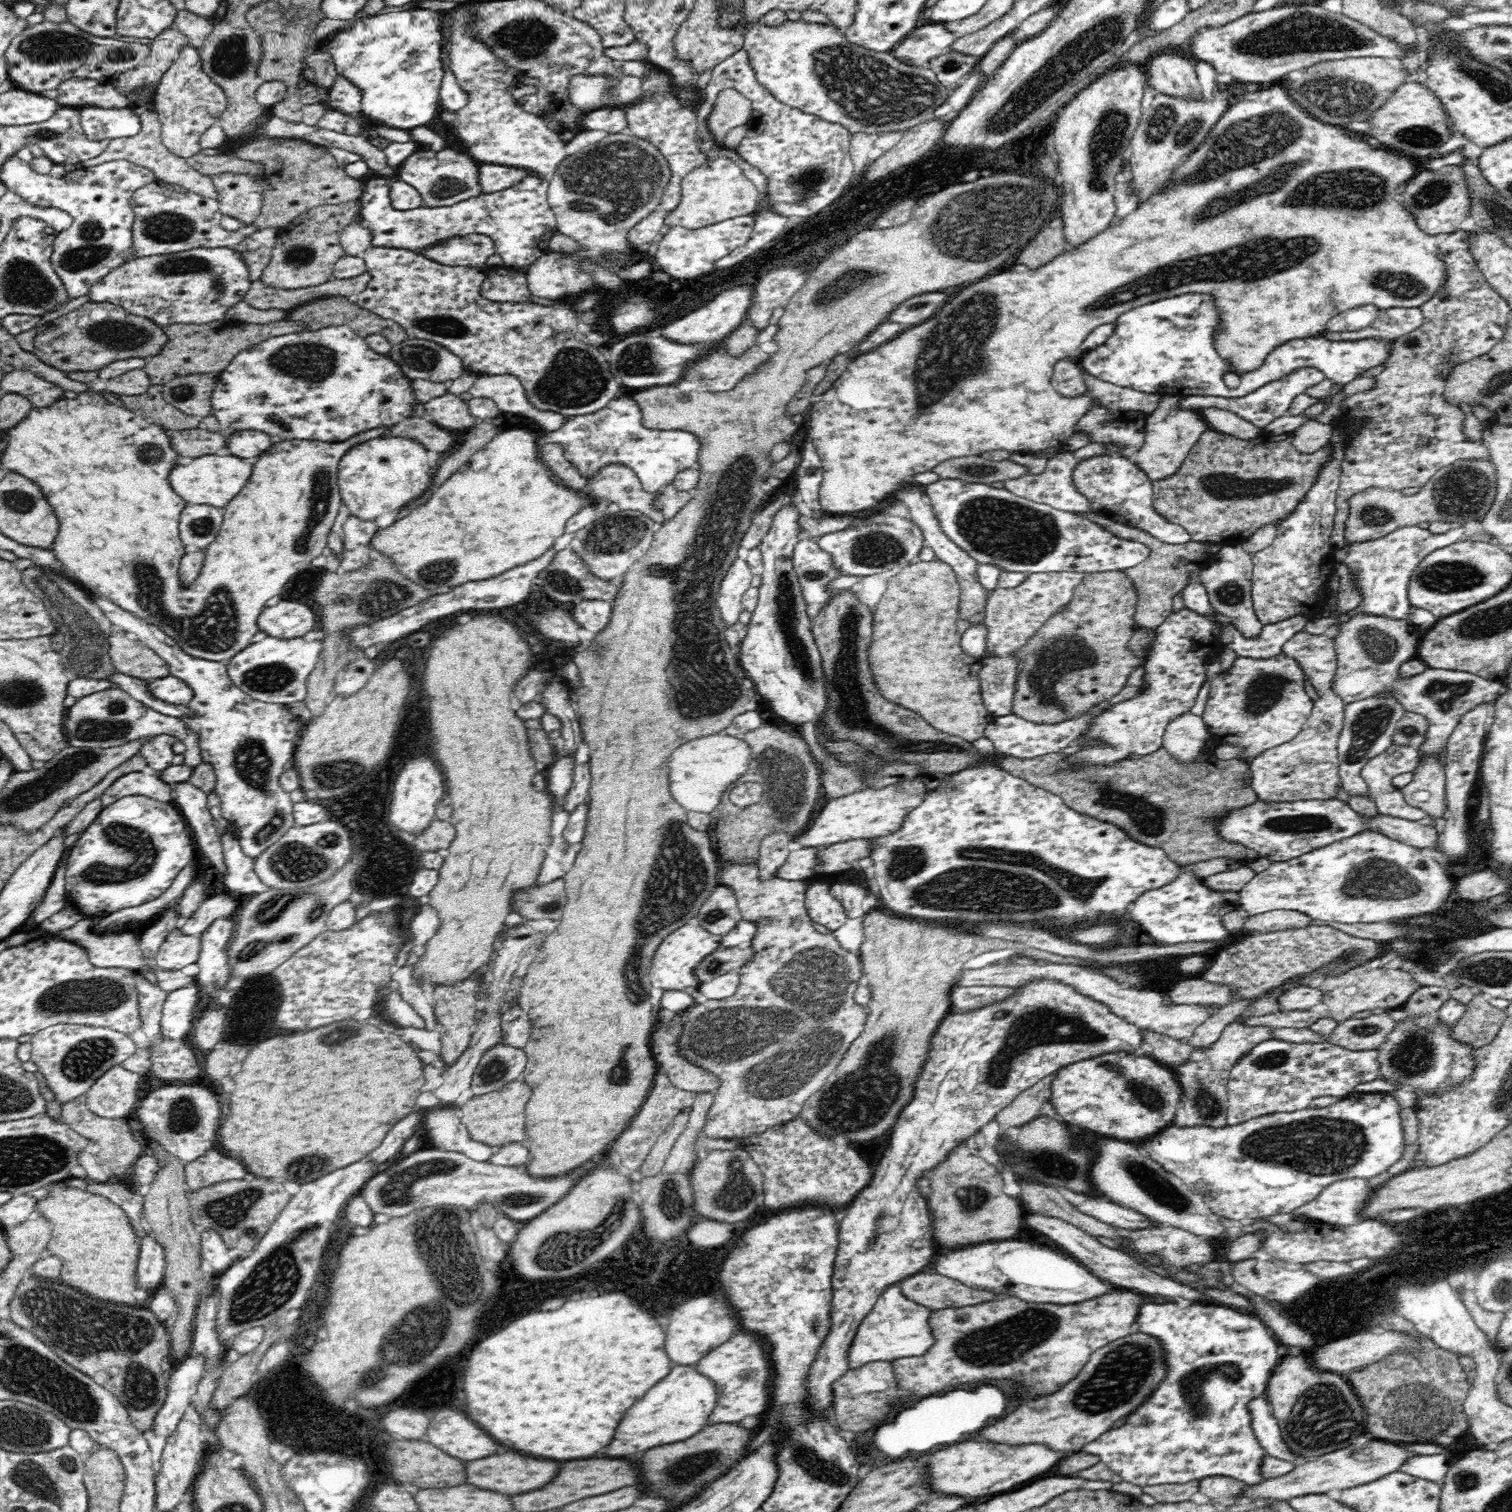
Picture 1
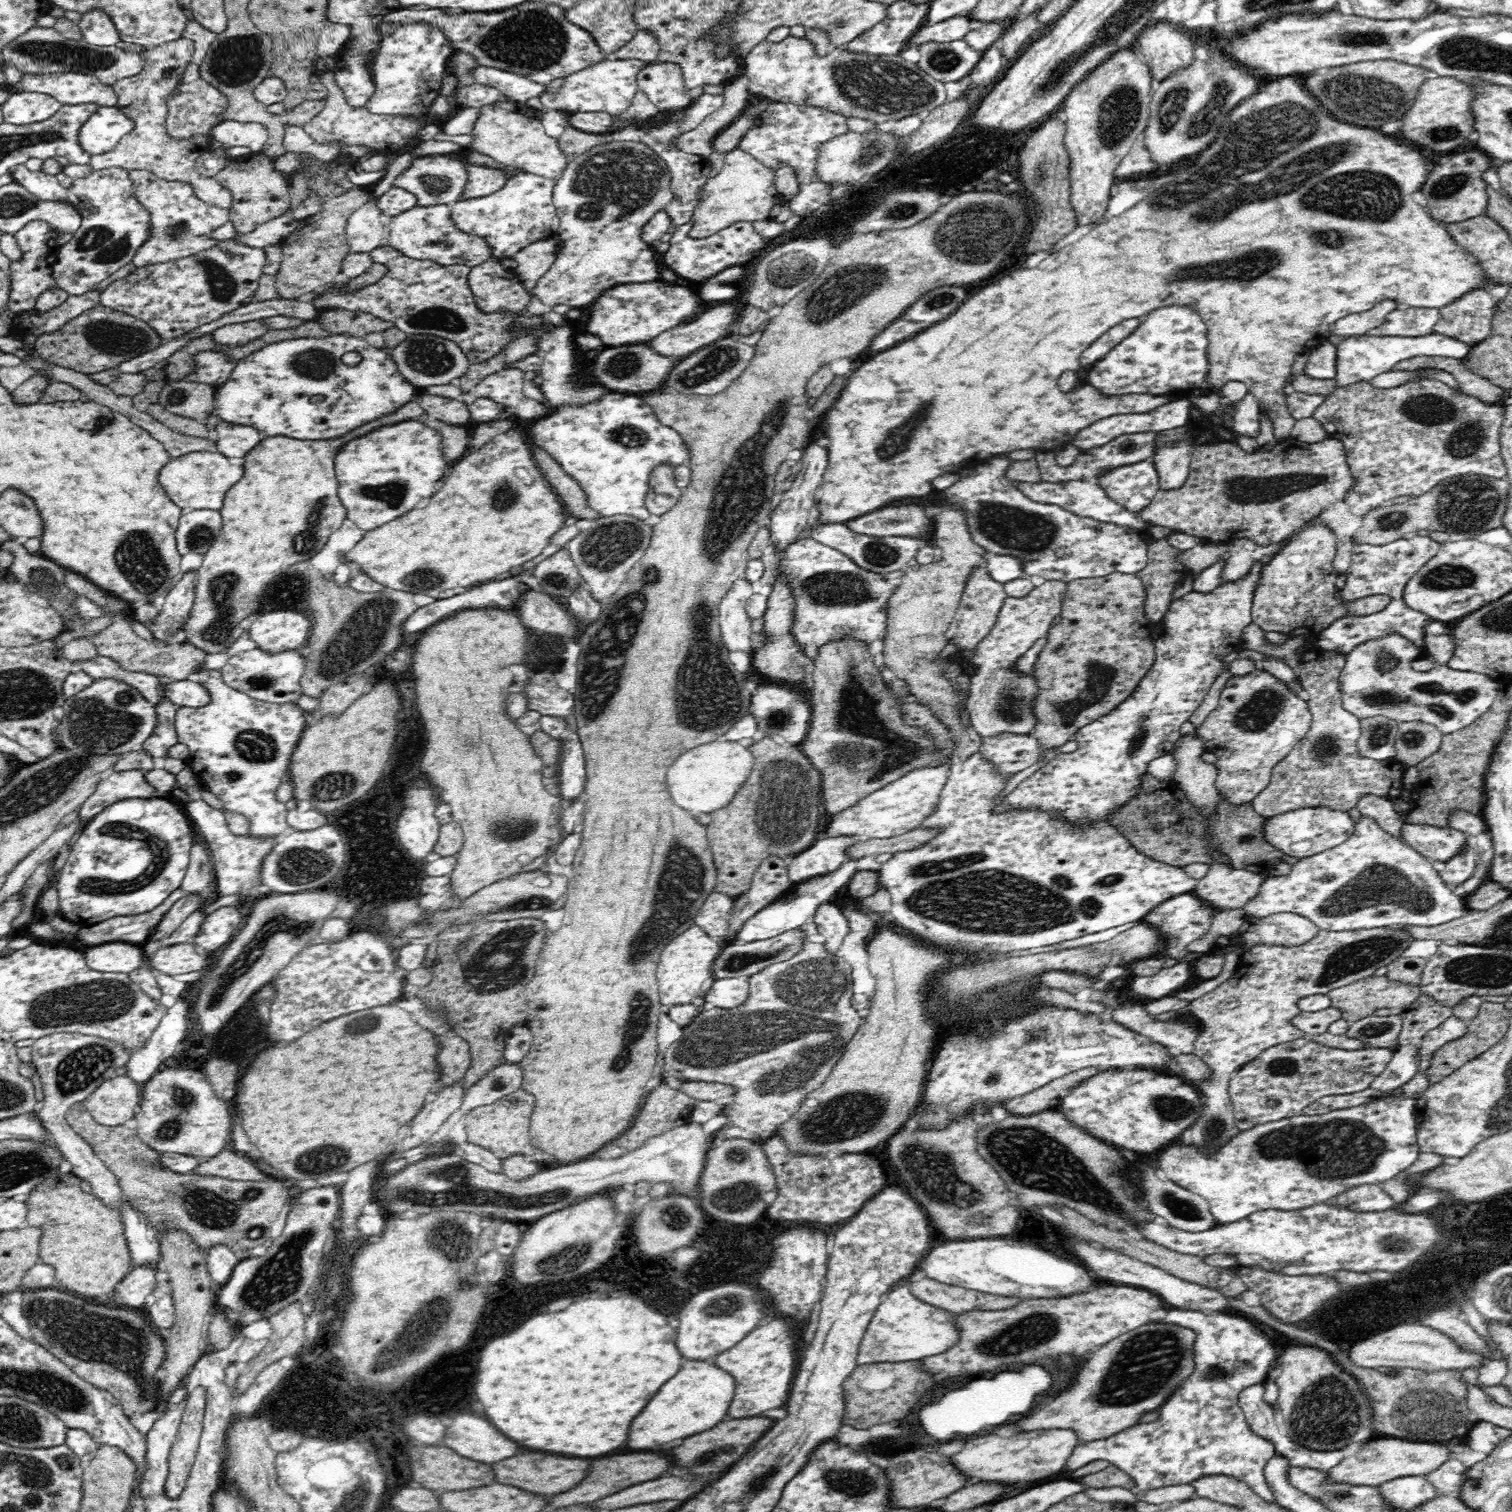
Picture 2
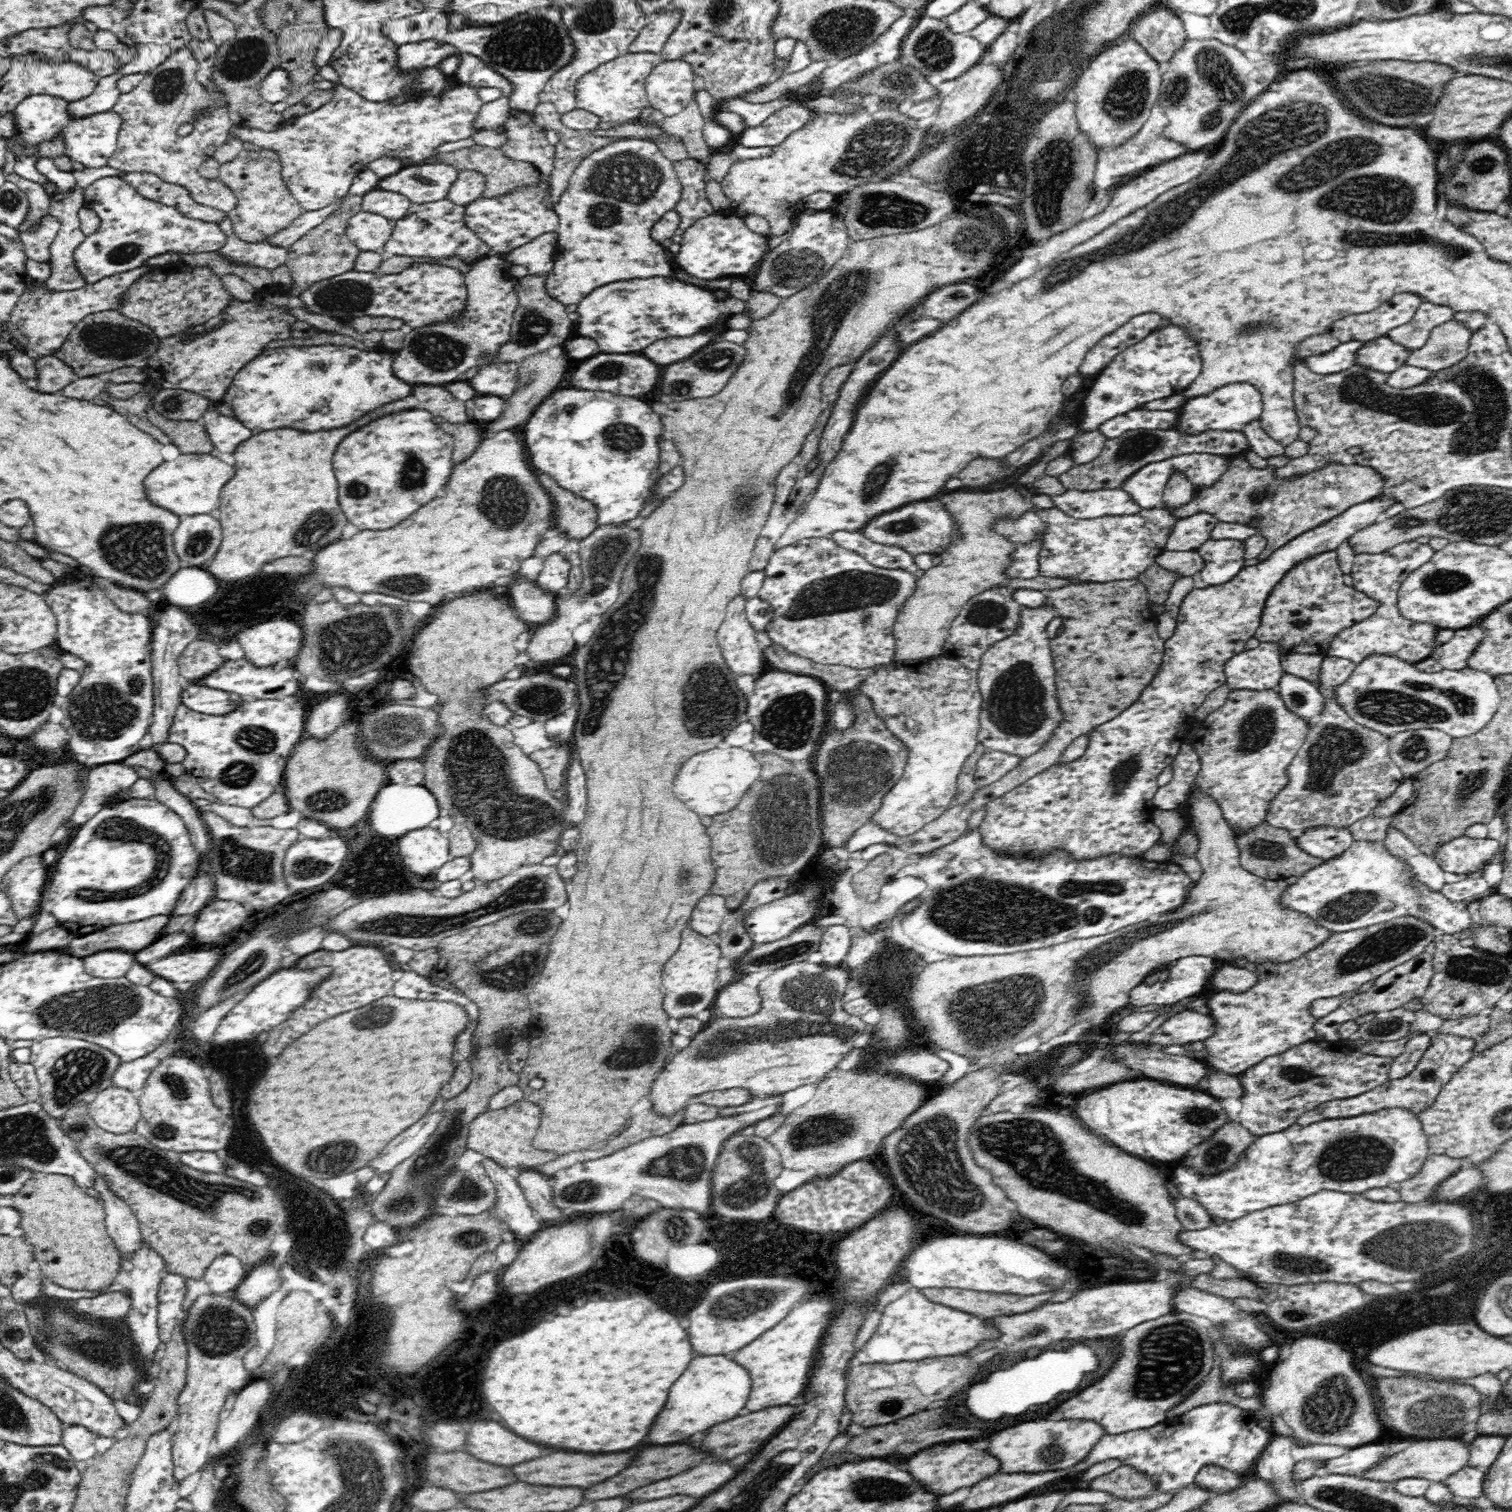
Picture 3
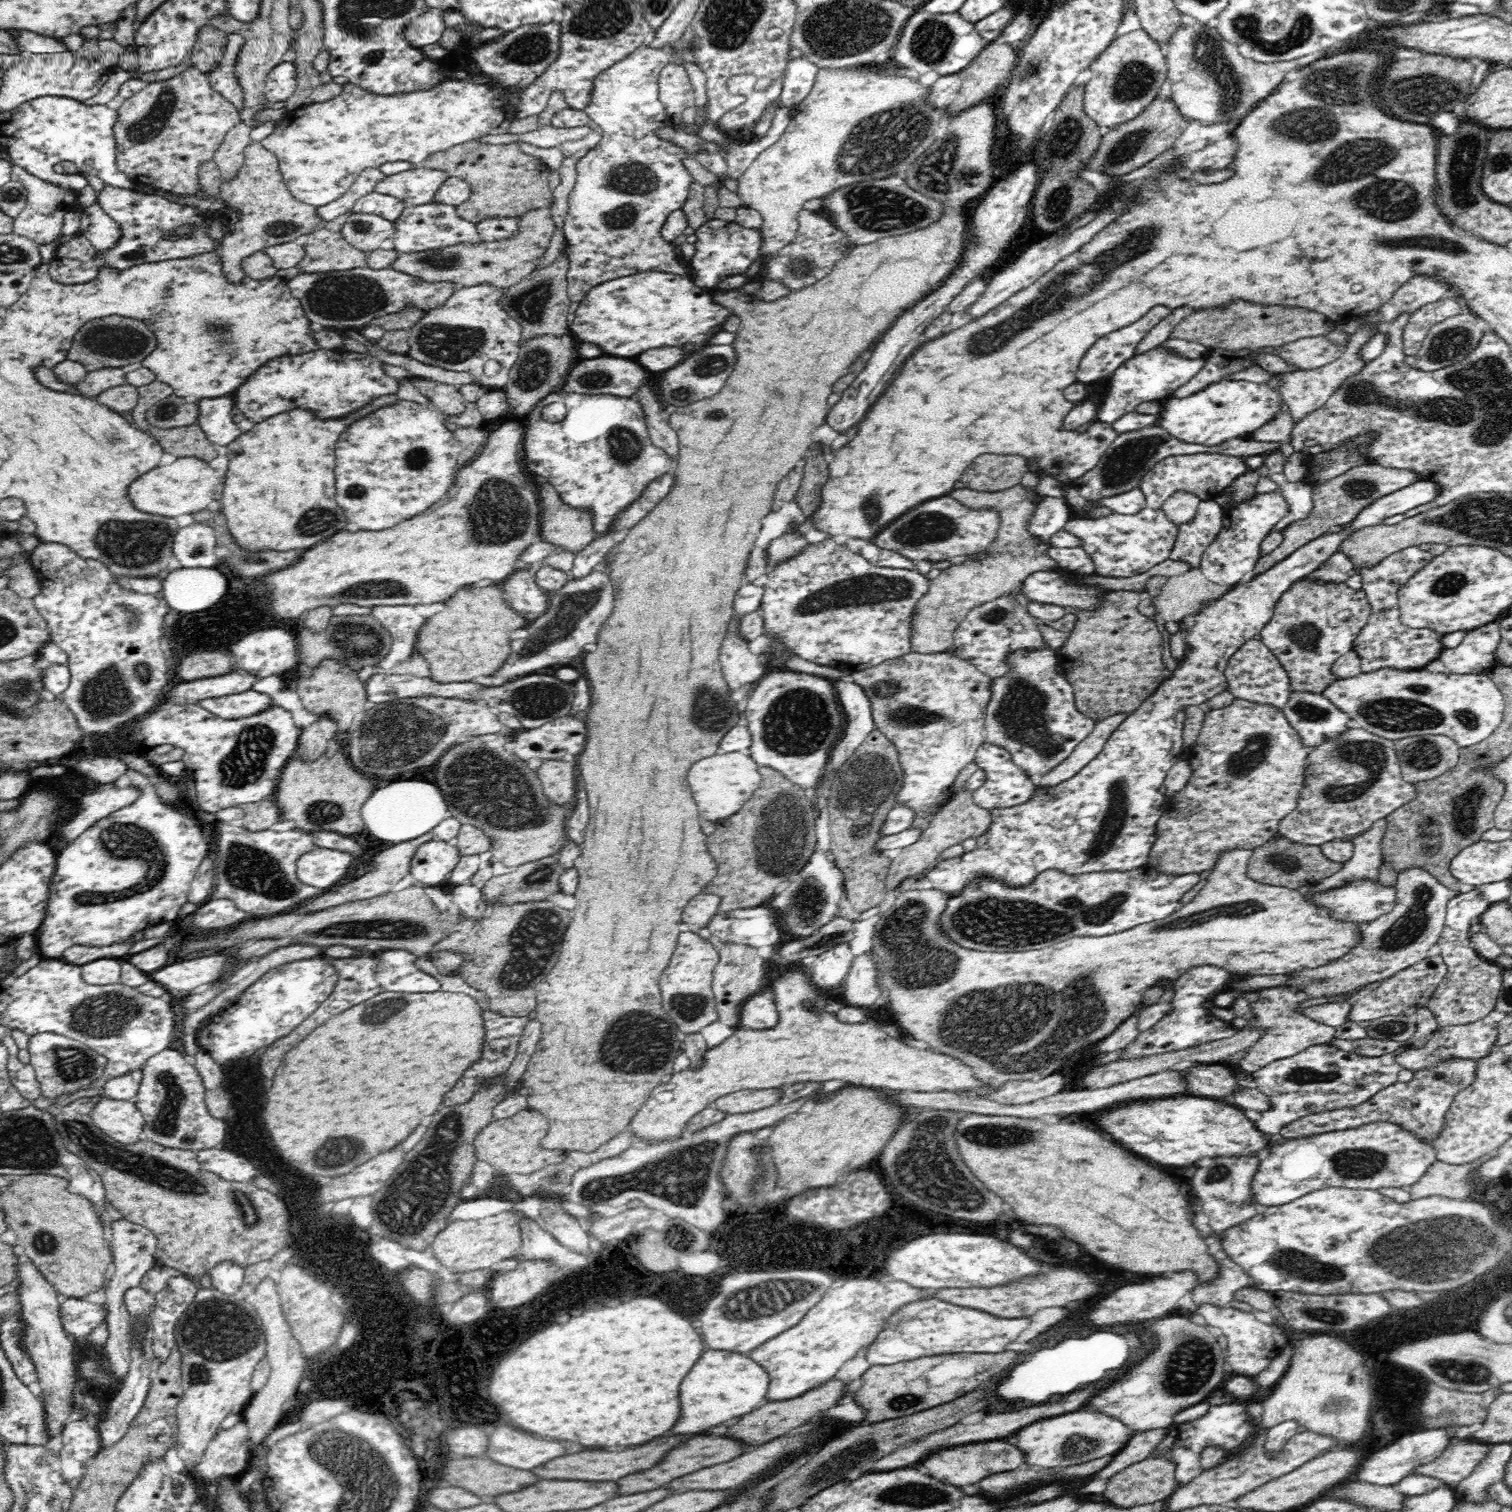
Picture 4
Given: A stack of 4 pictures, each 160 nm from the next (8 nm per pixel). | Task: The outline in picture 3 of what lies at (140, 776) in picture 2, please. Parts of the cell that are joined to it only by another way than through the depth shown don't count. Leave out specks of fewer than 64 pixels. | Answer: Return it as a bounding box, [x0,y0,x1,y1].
[70,761,138,827]

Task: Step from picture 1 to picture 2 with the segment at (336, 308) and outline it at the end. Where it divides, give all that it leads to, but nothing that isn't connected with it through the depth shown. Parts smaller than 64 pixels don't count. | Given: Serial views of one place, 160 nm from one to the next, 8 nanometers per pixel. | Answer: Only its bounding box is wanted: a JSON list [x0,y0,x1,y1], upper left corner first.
[317,309,395,337]

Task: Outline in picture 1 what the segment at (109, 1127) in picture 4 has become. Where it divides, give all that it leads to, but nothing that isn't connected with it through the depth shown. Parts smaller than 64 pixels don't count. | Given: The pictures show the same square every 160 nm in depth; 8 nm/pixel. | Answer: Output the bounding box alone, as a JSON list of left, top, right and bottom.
[86,1065,141,1120]

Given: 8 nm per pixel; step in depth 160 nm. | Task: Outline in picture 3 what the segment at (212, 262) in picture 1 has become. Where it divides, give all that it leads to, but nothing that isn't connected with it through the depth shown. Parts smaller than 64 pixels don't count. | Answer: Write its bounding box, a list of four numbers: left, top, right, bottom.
[119,216,288,339]

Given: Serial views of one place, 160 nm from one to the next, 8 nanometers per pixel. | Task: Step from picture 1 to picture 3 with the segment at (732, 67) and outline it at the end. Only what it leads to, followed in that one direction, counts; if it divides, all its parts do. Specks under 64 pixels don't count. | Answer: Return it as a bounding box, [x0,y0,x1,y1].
[740,102,814,148]

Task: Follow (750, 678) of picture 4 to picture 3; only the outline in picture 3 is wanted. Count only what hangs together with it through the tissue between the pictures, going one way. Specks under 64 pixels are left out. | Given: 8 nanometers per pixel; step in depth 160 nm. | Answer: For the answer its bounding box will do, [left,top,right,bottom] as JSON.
[718,596,766,678]

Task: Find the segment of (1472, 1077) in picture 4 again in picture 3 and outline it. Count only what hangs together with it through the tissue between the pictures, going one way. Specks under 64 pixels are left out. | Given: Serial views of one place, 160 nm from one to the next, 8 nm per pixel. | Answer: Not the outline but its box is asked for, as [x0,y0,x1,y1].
[1296,1032,1475,1126]

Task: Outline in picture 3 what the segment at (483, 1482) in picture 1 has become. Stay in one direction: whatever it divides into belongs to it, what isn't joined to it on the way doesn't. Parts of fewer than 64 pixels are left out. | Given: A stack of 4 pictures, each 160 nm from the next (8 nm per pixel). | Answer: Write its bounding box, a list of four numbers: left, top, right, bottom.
[514,1452,634,1488]

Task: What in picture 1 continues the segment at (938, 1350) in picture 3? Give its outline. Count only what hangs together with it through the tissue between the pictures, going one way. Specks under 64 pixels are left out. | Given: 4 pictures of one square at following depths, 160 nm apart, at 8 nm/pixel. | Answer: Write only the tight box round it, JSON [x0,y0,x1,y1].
[849,1284,934,1369]

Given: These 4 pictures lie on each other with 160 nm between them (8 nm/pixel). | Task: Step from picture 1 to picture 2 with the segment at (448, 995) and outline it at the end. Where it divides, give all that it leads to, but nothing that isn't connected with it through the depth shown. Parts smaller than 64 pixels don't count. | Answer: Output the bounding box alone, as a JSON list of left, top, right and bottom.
[438,1035,471,1087]

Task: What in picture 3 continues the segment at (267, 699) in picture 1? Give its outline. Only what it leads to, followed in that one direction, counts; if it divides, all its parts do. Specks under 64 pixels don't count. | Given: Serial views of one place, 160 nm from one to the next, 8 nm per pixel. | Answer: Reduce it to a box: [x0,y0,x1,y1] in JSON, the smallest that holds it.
[195,659,300,700]

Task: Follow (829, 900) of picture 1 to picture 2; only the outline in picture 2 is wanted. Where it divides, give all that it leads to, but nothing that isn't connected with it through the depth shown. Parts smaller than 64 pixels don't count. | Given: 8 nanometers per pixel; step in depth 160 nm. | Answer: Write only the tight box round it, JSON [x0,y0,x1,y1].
[813,902,849,955]

